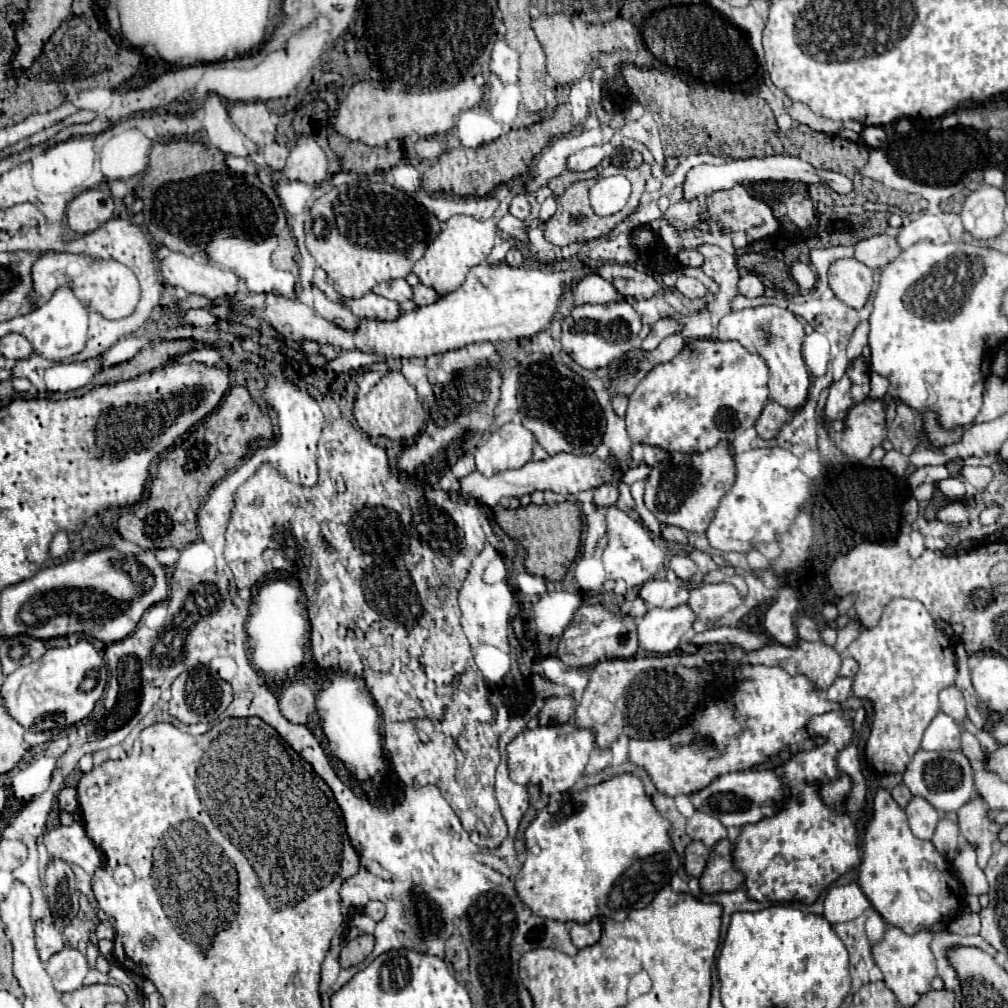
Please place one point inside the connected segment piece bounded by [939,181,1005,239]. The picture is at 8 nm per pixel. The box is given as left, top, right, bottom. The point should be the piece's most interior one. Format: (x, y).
(982, 215)

